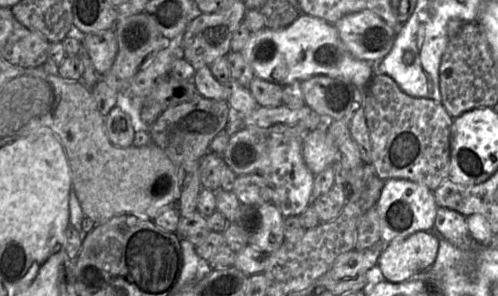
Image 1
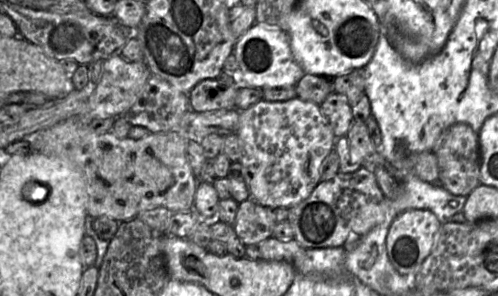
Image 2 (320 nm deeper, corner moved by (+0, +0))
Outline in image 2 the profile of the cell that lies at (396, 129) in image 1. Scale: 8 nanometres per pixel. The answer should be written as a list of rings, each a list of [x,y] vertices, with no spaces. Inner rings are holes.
[[[455,123],[447,128],[437,140],[432,152],[437,156],[439,165],[439,184],[455,195],[468,196],[480,183],[481,150],[479,134],[466,123]]]

